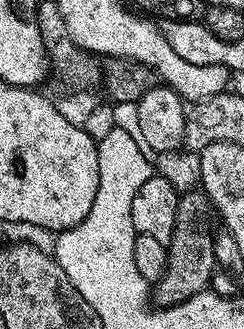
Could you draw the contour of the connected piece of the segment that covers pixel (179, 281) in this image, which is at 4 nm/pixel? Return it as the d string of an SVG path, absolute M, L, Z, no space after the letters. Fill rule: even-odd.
M203 190L183 192L178 201L178 213L174 221L174 233L171 243L167 244L168 268L166 273L154 285L154 303L157 308L173 307L185 303L190 297L209 290L212 271L217 270L212 236L214 227L208 224L210 200Z

